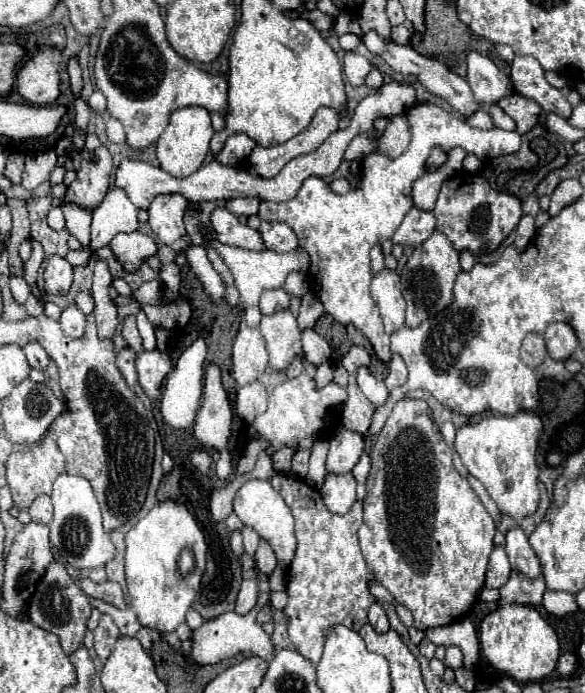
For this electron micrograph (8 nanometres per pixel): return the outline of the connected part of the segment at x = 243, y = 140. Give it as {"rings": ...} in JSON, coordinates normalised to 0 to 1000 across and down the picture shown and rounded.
{"rings":[[[400,193],[386,202],[383,214],[369,222],[369,234],[383,237],[383,240],[403,240],[427,222],[427,216],[434,211],[438,211],[438,205],[427,202],[421,193]]]}

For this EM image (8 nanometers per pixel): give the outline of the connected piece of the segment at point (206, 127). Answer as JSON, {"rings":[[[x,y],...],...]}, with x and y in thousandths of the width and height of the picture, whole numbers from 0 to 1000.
{"rings":[[[321,153],[321,156],[301,159],[291,167],[287,185],[277,190],[277,196],[267,205],[267,228],[274,234],[274,242],[284,245],[297,257],[318,257],[318,254],[332,251],[345,240],[345,234],[359,216],[362,193],[366,193],[366,185],[359,179],[356,159],[349,159],[342,153]]]}

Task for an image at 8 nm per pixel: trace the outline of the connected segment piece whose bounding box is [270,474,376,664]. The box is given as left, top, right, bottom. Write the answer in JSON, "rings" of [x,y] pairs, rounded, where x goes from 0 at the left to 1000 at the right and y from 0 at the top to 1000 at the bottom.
{"rings":[[[468,684],[462,698],[496,730],[509,776],[509,794],[489,828],[492,872],[485,886],[492,889],[492,915],[503,935],[544,958],[561,912],[578,900],[615,909],[629,898],[632,872],[643,869],[632,854],[632,840],[643,837],[643,831],[622,811],[609,771],[619,756],[619,724],[609,724],[595,742],[581,745],[557,736],[547,710],[520,693]]]}

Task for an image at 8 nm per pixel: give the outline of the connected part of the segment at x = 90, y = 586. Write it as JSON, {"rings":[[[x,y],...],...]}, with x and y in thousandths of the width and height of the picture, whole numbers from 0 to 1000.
{"rings":[[[140,834],[137,837],[137,848],[140,854],[150,860],[150,863],[168,863],[168,866],[178,866],[198,877],[215,877],[215,866],[212,866],[212,854],[205,848],[202,840],[174,840],[174,843],[164,843],[157,840],[154,834]]]}

